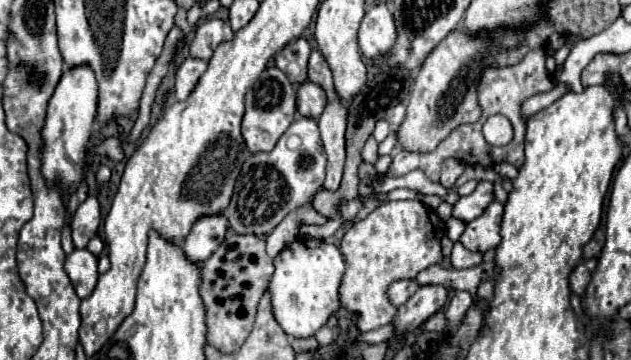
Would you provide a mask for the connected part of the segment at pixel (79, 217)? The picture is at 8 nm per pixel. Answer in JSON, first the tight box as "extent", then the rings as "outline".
{"extent":[72,196,100,248],"outline":[[[88,196],[74,212],[72,220],[72,240],[76,248],[86,248],[88,240],[96,236],[100,224],[100,206],[96,196]]]}

